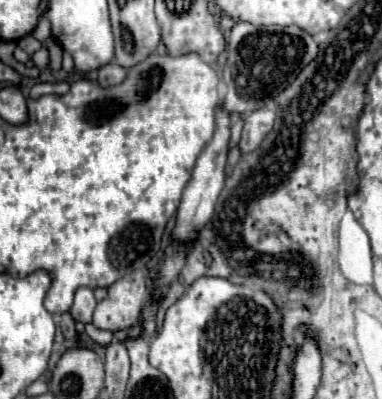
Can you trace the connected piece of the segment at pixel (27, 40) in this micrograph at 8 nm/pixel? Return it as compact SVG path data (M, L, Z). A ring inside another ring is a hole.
M24 36L24 38L20 38L16 44L18 44L24 52L28 52L30 56L32 56L36 50L40 50L40 42L38 42L34 36Z

